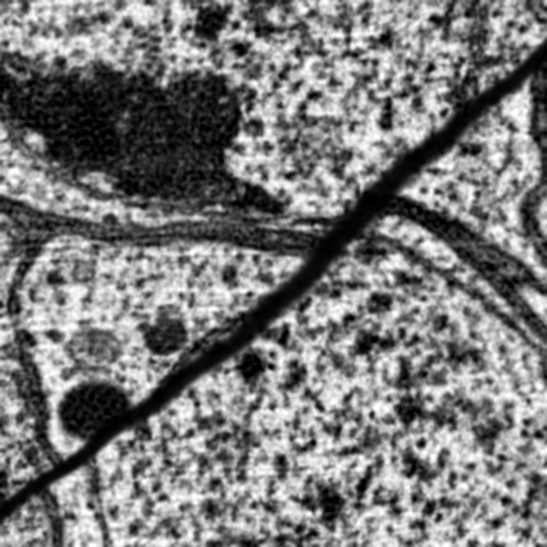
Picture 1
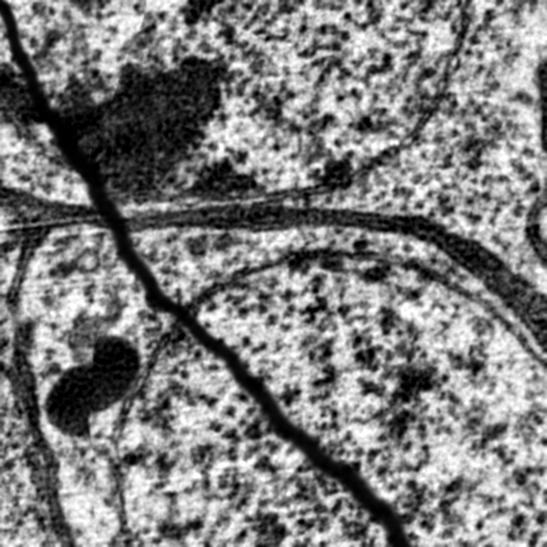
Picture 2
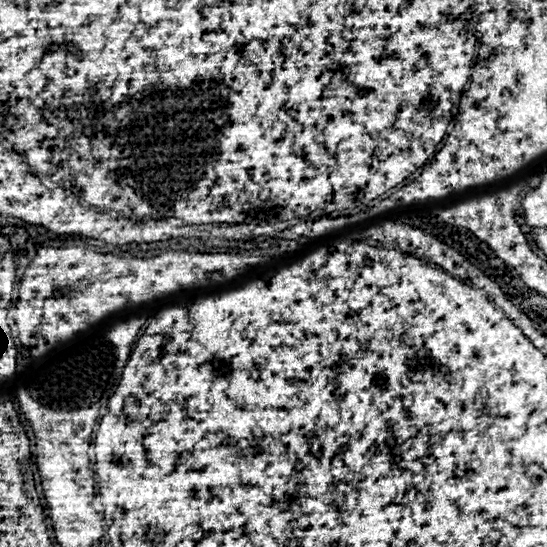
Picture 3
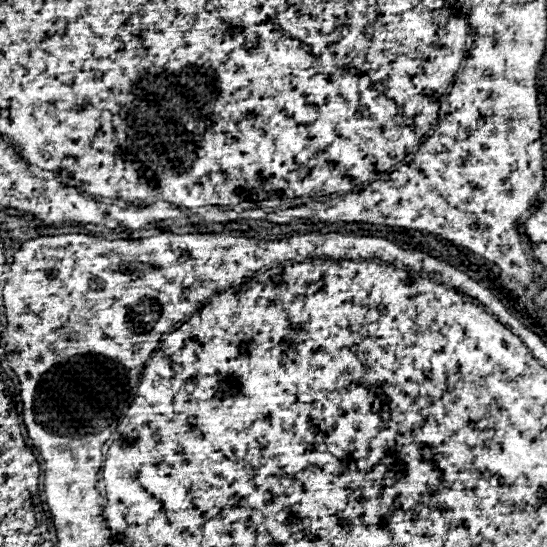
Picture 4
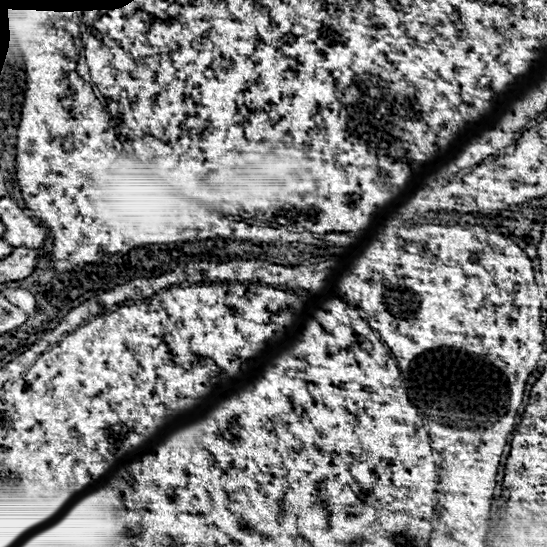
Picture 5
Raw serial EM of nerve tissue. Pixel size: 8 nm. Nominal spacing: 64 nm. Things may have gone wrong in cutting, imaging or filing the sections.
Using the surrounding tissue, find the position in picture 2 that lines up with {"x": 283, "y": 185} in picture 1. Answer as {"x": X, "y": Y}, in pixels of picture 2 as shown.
{"x": 258, "y": 160}

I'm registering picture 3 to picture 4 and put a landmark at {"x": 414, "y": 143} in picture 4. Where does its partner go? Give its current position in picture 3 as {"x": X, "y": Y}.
{"x": 423, "y": 162}

